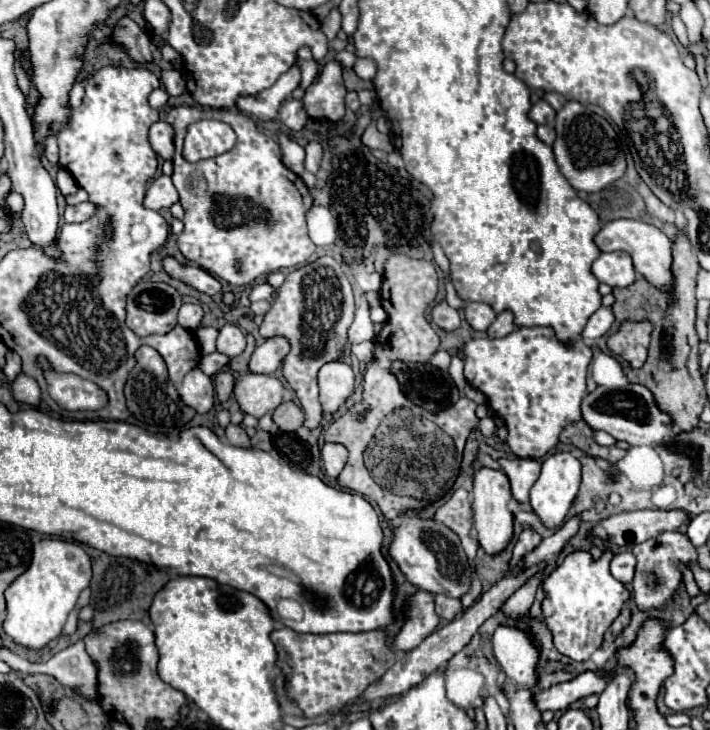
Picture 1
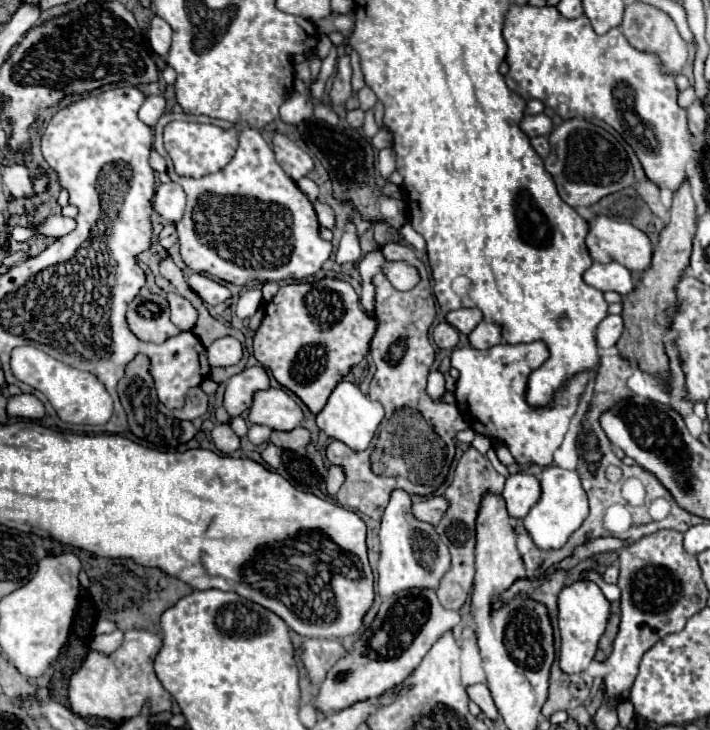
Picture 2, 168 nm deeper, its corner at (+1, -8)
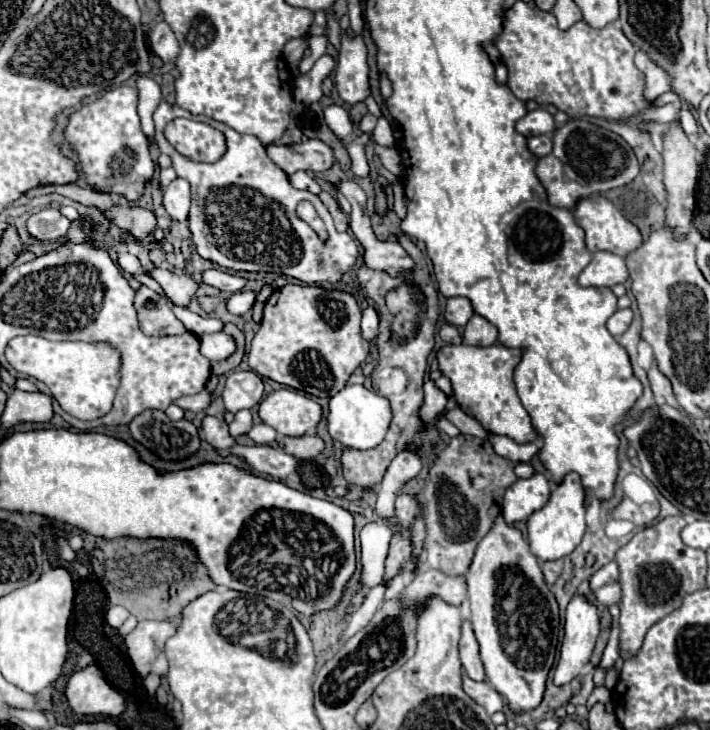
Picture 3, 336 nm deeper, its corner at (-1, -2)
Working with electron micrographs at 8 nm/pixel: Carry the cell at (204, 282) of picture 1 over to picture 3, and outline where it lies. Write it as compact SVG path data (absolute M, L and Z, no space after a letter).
M210 269L204 273L204 283L220 289L222 293L226 295L232 295L232 293L238 293L244 289L244 285L248 283L244 277L238 277L238 275L232 275L232 273L226 273L226 271L216 271L216 269Z

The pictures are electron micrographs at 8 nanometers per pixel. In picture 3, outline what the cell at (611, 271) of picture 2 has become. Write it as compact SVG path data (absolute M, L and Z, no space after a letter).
M596 251L592 255L592 261L580 273L578 283L582 287L612 287L616 283L624 283L626 279L628 269L624 257L610 251Z

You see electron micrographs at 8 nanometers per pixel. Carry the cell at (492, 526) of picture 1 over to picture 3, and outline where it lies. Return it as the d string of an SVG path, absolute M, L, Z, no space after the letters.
M502 515L496 519L494 529L478 543L466 583L472 609L470 619L480 643L486 681L506 697L514 713L536 709L556 655L558 603L546 587L540 563L522 533L510 527Z

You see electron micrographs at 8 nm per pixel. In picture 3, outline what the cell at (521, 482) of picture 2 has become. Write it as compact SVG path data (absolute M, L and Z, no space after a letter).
M536 473L530 479L518 479L504 493L502 515L508 525L526 521L534 511L544 507L550 499L550 485L542 473Z

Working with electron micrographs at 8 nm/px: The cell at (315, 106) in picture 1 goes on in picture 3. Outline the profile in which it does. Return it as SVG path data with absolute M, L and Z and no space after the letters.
M342 35L342 49L336 67L336 89L342 101L356 105L370 95L368 49L362 37Z

